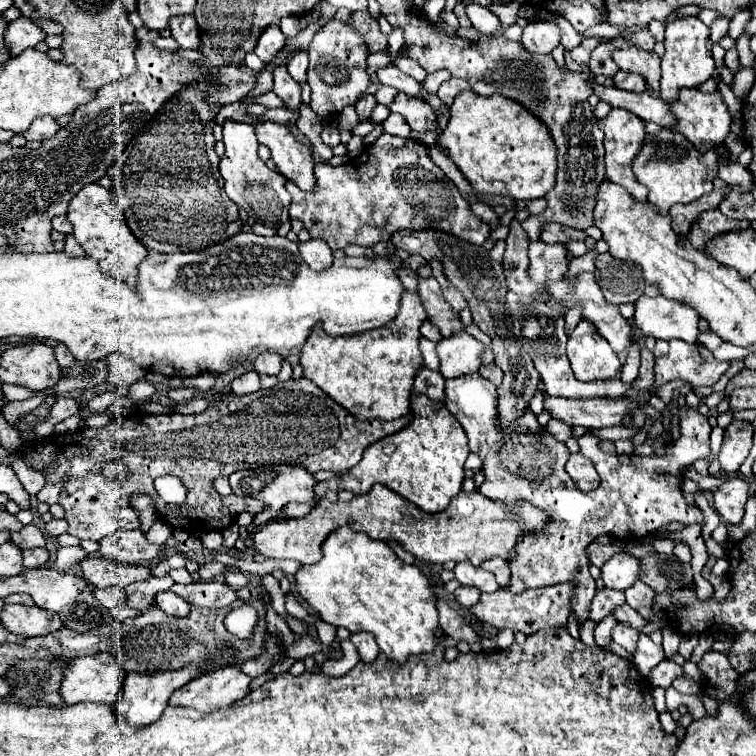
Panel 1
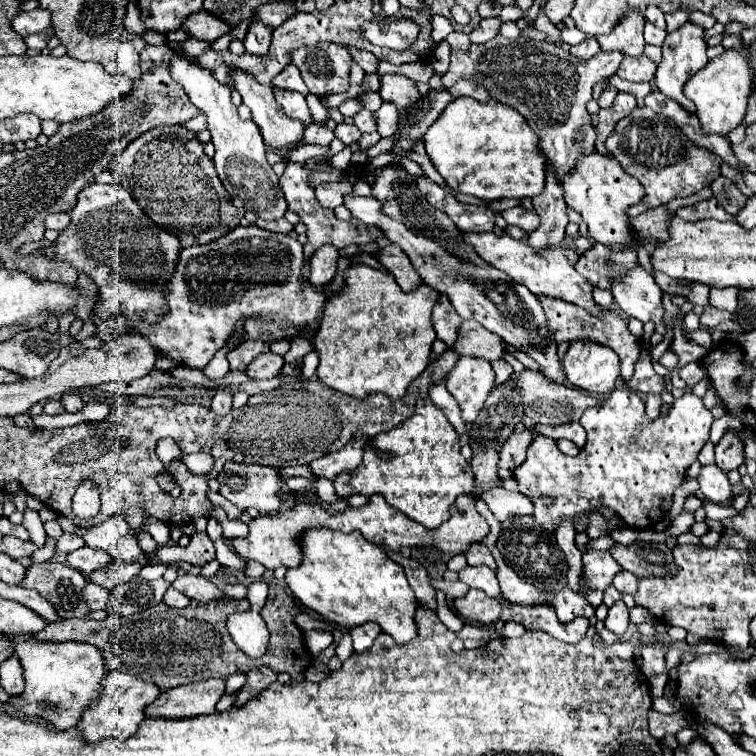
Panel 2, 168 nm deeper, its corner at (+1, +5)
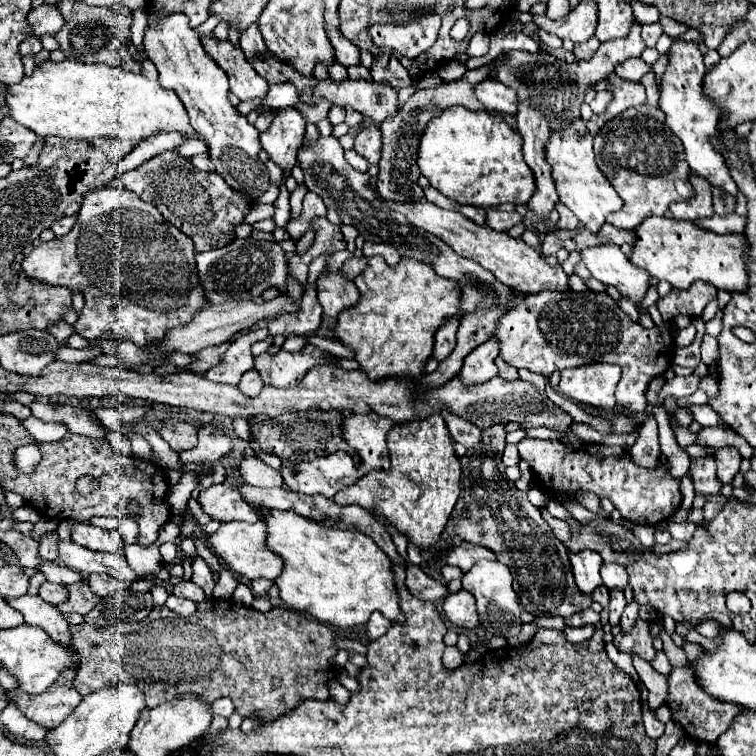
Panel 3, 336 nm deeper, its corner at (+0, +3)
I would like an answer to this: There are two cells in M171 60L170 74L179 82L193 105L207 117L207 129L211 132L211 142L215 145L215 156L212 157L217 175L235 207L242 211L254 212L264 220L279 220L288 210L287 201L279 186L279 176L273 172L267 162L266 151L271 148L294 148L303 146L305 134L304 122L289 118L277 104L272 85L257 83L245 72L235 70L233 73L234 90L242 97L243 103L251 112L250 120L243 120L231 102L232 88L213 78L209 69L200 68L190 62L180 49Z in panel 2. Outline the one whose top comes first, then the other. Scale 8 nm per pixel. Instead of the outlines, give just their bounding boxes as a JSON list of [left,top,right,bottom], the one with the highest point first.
[[170,49,288,220],[233,70,305,149]]

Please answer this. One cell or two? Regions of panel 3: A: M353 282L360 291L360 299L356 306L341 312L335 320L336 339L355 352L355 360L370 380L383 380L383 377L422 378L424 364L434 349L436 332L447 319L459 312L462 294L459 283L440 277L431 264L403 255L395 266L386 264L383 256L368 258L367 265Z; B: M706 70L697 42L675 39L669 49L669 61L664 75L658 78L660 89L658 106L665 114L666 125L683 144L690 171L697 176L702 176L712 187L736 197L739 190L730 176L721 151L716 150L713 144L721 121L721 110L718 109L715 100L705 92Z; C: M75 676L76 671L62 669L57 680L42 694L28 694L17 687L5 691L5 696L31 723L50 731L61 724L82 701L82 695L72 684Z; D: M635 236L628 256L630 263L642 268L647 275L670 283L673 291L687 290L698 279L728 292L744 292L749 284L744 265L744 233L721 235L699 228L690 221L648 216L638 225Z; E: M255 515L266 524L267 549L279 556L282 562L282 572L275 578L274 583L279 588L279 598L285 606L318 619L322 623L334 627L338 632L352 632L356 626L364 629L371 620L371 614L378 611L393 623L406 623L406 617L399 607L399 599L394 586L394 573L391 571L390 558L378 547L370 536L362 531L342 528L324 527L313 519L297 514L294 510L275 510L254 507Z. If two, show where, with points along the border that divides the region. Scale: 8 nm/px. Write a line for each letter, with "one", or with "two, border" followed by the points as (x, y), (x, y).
A: one
B: one
C: one
D: one
E: one

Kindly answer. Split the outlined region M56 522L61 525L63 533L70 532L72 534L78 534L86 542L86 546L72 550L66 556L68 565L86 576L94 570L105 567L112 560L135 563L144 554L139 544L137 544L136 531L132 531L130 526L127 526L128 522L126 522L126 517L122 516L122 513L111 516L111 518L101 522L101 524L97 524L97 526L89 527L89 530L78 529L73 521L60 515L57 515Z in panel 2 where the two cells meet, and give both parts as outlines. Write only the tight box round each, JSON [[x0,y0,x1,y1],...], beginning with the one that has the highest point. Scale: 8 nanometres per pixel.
[[56,513,144,563],[66,545,112,576]]

